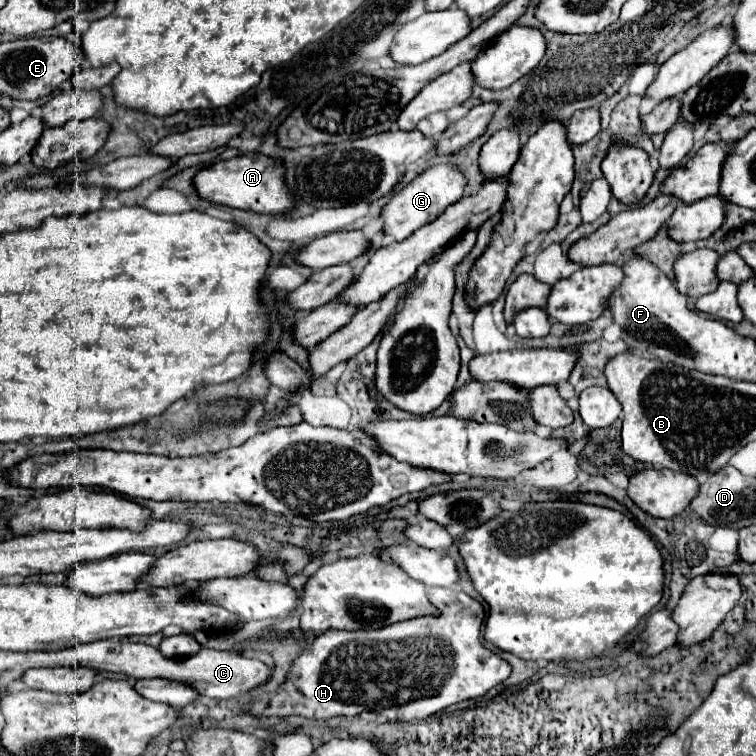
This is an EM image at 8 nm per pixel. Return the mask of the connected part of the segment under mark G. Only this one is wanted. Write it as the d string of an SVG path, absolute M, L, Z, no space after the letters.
M435 164L427 168L415 180L411 180L403 190L399 190L383 208L383 218L385 218L383 230L389 236L393 236L397 242L405 240L417 228L425 226L427 222L433 222L449 204L457 202L463 196L465 186L467 186L467 178L455 164Z

